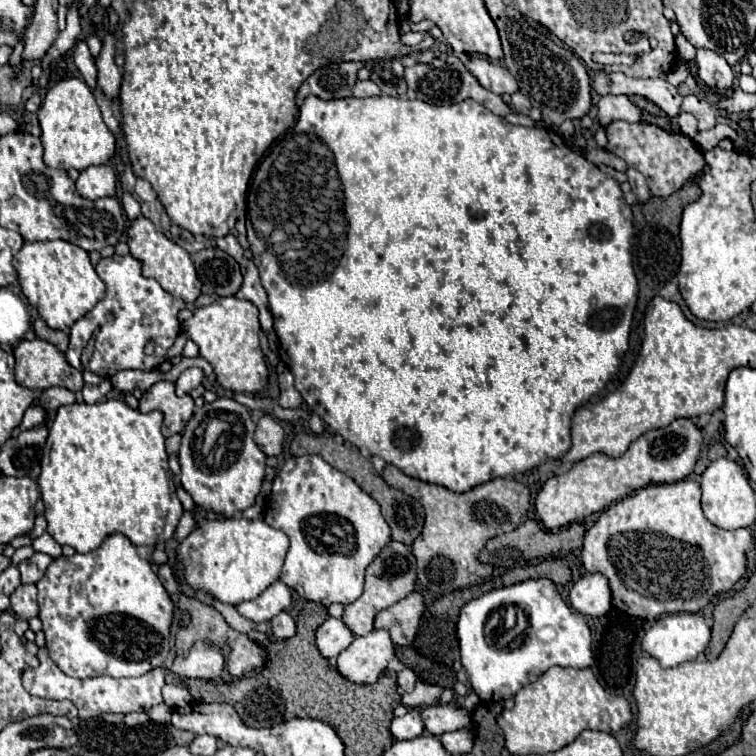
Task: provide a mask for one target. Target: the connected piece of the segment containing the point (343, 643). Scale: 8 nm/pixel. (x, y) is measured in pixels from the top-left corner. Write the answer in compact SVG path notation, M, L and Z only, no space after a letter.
M327 618L317 628L317 648L327 660L335 660L341 650L353 642L353 632L343 624L343 620Z

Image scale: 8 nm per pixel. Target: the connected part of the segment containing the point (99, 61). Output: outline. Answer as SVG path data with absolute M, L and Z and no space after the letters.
M117 30L117 34L107 32L105 38L103 38L101 54L95 58L95 66L97 66L97 90L101 90L109 100L115 100L115 98L117 98L117 94L119 94L119 84L121 84L121 70L119 70L117 64L115 64L115 44L117 44L117 36L119 36L119 30Z

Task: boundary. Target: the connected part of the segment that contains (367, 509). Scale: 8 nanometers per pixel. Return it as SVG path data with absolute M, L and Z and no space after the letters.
M317 454L289 458L283 464L283 468L277 472L273 480L271 498L265 510L265 522L277 530L283 530L291 540L291 546L281 570L281 580L291 590L299 592L303 598L321 602L323 606L329 606L333 602L339 602L339 604L355 602L363 592L365 568L391 542L389 526L381 516L379 504L367 492L363 492L353 478L333 468Z

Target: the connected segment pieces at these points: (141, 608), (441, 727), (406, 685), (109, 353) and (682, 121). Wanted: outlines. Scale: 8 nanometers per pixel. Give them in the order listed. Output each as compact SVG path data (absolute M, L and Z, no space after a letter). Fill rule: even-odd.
M115 532L105 542L87 554L55 558L45 576L37 582L39 590L39 620L47 640L51 660L73 678L93 676L141 676L159 668L169 656L169 628L173 622L173 602L153 572L151 564L137 554L137 548L123 534Z
M456 703L433 704L421 710L421 720L425 730L433 736L441 736L443 732L453 732L471 724L471 714L465 708L459 708Z
M403 668L403 672L399 674L397 682L399 682L399 688L401 688L403 692L413 690L413 686L415 686L415 672L409 670L409 668Z
M115 254L111 258L101 258L101 262L97 264L95 270L97 270L99 278L105 282L107 294L101 302L97 302L97 306L89 314L85 314L85 318L79 318L71 326L71 340L69 340L69 348L65 352L67 362L81 372L91 370L103 378L111 378L119 370L155 370L159 364L165 362L167 350L173 346L175 338L179 336L181 324L177 320L177 312L185 308L185 302L179 298L173 298L169 292L165 292L157 280L143 278L141 262L135 260L133 256L117 256ZM147 340L155 340L155 352L151 356L147 356L143 352Z
M681 112L679 114L679 126L685 134L689 136L695 136L697 134L697 118L693 114L687 114L687 112Z

